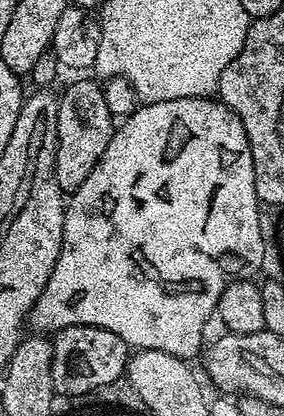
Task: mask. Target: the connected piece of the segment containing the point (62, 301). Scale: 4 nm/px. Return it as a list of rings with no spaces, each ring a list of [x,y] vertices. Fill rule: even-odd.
[[[185,97],[160,103],[142,103],[139,109],[119,124],[108,143],[108,151],[92,167],[92,175],[80,183],[76,192],[69,194],[64,219],[64,235],[60,255],[56,259],[56,267],[52,267],[52,275],[48,275],[48,283],[44,283],[44,291],[40,291],[40,299],[30,308],[28,325],[35,334],[53,335],[59,329],[67,329],[73,325],[91,325],[104,327],[112,331],[112,335],[120,335],[127,346],[135,350],[151,349],[152,351],[168,351],[168,355],[176,355],[183,359],[199,356],[203,348],[202,336],[206,333],[206,324],[215,316],[220,295],[224,295],[224,287],[233,281],[244,281],[253,278],[259,272],[264,256],[264,243],[260,235],[260,202],[256,195],[254,182],[254,164],[252,151],[248,143],[248,135],[244,131],[244,123],[221,100],[210,97]]]

